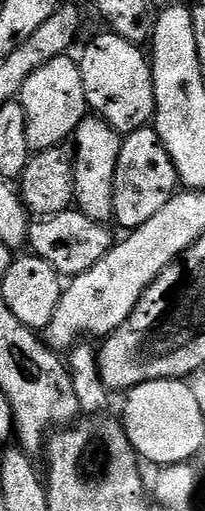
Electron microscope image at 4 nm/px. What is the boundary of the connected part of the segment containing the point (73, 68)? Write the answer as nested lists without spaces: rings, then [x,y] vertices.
[[[65,56],[50,60],[50,64],[42,64],[42,68],[30,72],[30,80],[22,84],[18,101],[26,116],[26,144],[29,151],[65,145],[89,113],[79,61],[75,57]]]

